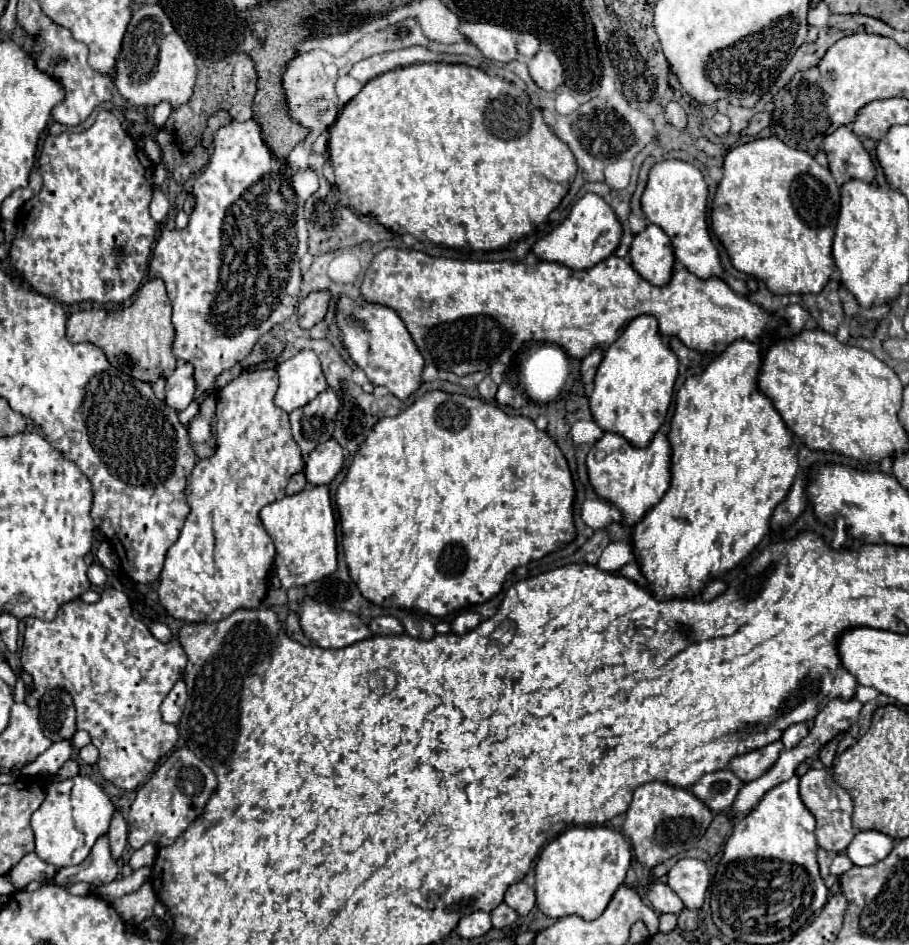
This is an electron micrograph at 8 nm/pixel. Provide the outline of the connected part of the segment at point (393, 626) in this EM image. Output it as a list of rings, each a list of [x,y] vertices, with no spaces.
[[[380,616],[380,618],[374,618],[374,620],[370,620],[368,626],[370,626],[370,630],[372,630],[374,634],[394,634],[394,636],[404,634],[402,622],[400,622],[398,618],[394,618],[394,616]]]

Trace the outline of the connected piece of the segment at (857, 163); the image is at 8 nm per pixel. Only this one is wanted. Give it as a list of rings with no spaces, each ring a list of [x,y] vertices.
[[[840,126],[832,134],[822,140],[822,150],[828,158],[828,168],[838,186],[848,180],[874,180],[874,164],[870,154],[864,150],[858,136],[850,130],[850,126]]]

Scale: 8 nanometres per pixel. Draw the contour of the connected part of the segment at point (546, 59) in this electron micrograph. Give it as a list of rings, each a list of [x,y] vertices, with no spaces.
[[[540,50],[532,56],[528,62],[528,70],[532,80],[542,88],[542,90],[556,90],[564,82],[562,74],[562,64],[558,56],[552,50]]]

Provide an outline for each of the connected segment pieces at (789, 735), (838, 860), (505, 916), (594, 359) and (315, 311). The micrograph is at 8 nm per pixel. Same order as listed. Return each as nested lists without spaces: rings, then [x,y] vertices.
[[[804,722],[790,726],[790,728],[784,732],[784,736],[782,736],[784,748],[794,748],[802,738],[806,738],[806,736],[808,736],[808,732],[810,732],[810,730],[808,730],[808,726],[806,726]]]
[[[838,854],[838,856],[834,858],[832,866],[830,866],[830,874],[840,876],[840,874],[844,874],[846,870],[850,870],[850,866],[854,866],[854,864],[850,862],[850,858],[848,858],[846,854]]]
[[[502,902],[498,908],[494,908],[494,910],[490,912],[490,916],[492,916],[492,926],[494,926],[494,928],[510,926],[510,924],[514,924],[516,918],[518,918],[518,914],[516,914],[506,902]]]
[[[592,350],[584,360],[582,360],[582,366],[580,366],[580,376],[582,376],[582,382],[584,382],[584,390],[586,390],[586,396],[590,396],[592,392],[592,382],[594,382],[594,374],[602,362],[602,356],[604,352],[602,350]]]
[[[318,290],[310,292],[298,306],[298,316],[300,316],[300,326],[304,330],[312,328],[318,322],[318,316],[326,316],[328,312],[328,302],[330,302],[330,292],[328,290]]]

